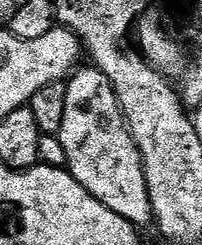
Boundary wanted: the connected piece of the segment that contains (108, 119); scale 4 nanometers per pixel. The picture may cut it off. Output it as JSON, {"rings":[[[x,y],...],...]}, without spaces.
{"rings":[[[94,66],[86,67],[80,67],[66,81],[65,122],[61,122],[58,135],[67,159],[65,167],[113,214],[121,214],[121,218],[136,226],[150,225],[153,217],[141,154],[123,120],[117,94],[103,72]]]}

